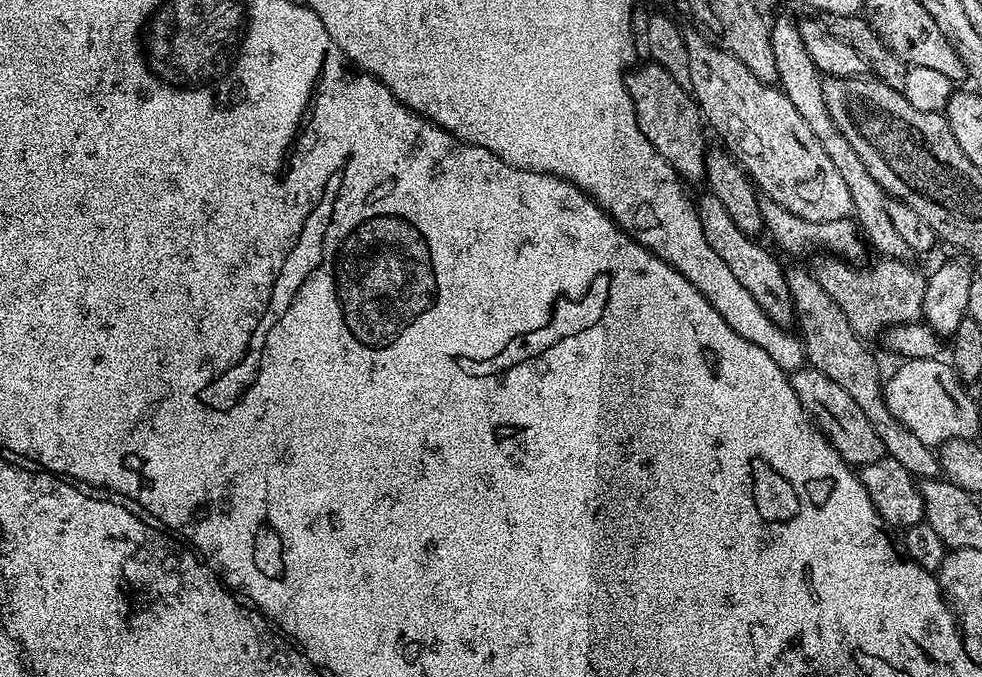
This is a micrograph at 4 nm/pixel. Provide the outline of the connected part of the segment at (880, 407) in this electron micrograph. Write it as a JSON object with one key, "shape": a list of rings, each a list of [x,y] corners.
{"shape":[[[791,268],[785,271],[784,277],[790,286],[792,305],[796,311],[794,317],[795,327],[804,346],[807,363],[818,369],[830,382],[838,382],[854,402],[858,402],[860,409],[870,418],[870,426],[878,430],[882,438],[882,446],[887,455],[893,456],[906,470],[916,478],[936,478],[941,475],[940,462],[937,453],[931,447],[918,442],[917,436],[910,434],[906,426],[902,426],[890,414],[884,401],[884,386],[880,368],[872,357],[872,352],[867,348],[865,341],[857,336],[856,331],[846,322],[846,314],[842,314],[842,306],[822,290],[815,275],[804,268]]]}

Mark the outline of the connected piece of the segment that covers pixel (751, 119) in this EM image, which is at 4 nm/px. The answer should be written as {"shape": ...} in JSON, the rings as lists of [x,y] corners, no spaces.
{"shape":[[[699,30],[685,31],[683,33],[686,50],[689,52],[689,77],[691,79],[691,96],[700,108],[700,115],[706,121],[707,127],[712,128],[721,136],[723,147],[736,157],[748,173],[753,185],[767,199],[778,202],[790,214],[810,222],[834,222],[846,220],[853,215],[850,190],[846,190],[846,182],[842,182],[842,174],[830,162],[826,150],[822,150],[822,142],[814,138],[810,126],[798,110],[794,110],[794,102],[786,98],[786,94],[779,87],[764,84],[734,54],[717,48],[703,32]]]}

